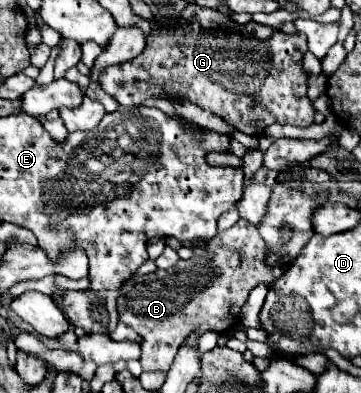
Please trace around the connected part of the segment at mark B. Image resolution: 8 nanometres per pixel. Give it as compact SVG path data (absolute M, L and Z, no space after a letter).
M239 219L233 227L213 237L207 251L213 255L215 267L213 261L201 257L193 257L189 261L179 259L175 267L167 271L159 269L155 273L155 281L129 279L125 285L121 285L117 297L119 321L133 327L143 337L143 371L169 371L177 349L195 327L201 331L229 331L231 321L233 325L237 323L249 291L259 283L271 285L277 277L281 277L283 271L283 267L269 269L269 265L265 265L265 241L257 233L257 227L245 219Z

